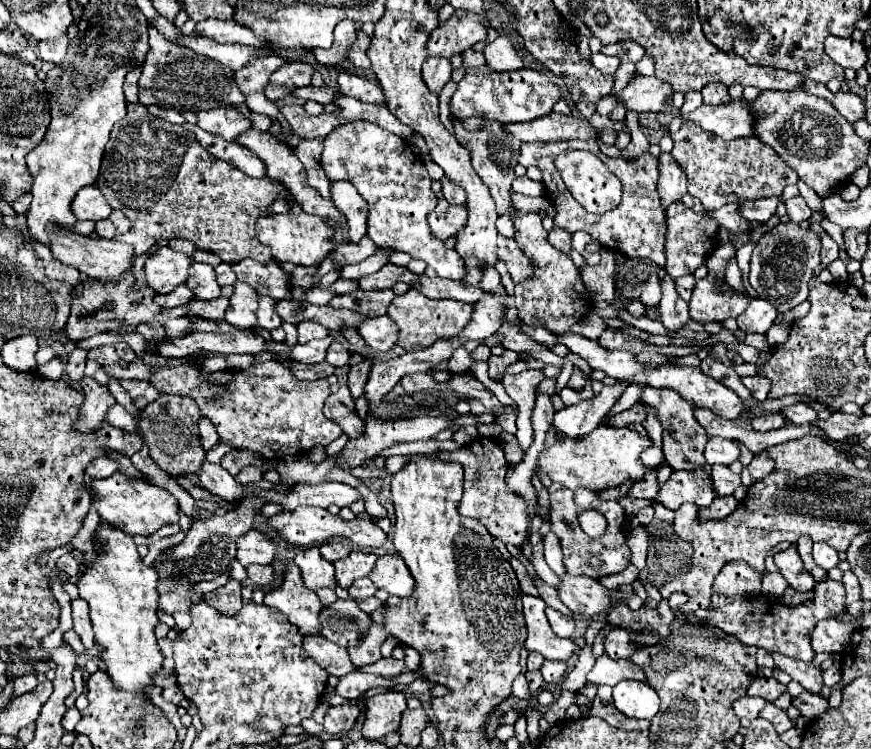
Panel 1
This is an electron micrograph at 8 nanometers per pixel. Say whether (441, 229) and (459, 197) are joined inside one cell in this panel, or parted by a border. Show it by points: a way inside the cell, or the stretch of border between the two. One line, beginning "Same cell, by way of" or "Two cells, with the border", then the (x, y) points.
Two cells, with the border (440, 180), (440, 183), (442, 183), (442, 193), (444, 199), (448, 201), (450, 205), (460, 206), (465, 204)

